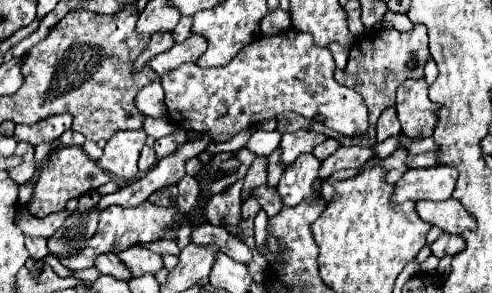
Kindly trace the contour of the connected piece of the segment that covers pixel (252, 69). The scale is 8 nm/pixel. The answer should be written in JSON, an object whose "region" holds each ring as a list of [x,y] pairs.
{"region":[[[295,29],[273,35],[273,37],[259,37],[249,47],[245,47],[233,63],[217,69],[201,69],[195,63],[185,63],[171,71],[169,75],[161,77],[161,85],[165,89],[165,105],[169,117],[175,125],[183,127],[185,131],[199,131],[209,133],[213,141],[229,141],[237,133],[247,127],[253,127],[265,119],[277,117],[285,111],[295,111],[307,119],[315,119],[325,123],[329,129],[345,135],[345,137],[359,137],[367,131],[367,107],[353,89],[339,85],[333,79],[335,61],[327,47],[317,47],[309,33],[299,33]]]}

